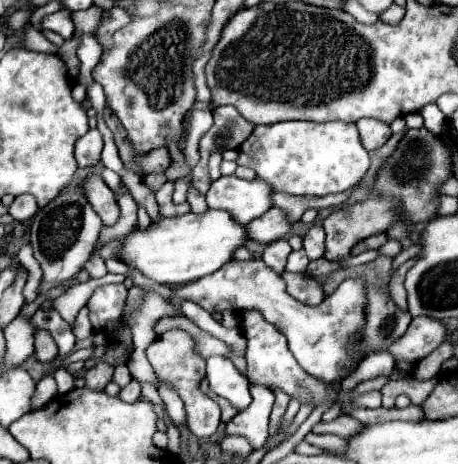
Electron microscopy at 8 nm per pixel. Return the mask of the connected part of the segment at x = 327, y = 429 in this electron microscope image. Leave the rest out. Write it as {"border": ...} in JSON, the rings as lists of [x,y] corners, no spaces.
{"border":[[[339,415],[337,419],[333,419],[331,423],[317,423],[313,427],[313,433],[331,433],[331,435],[339,435],[343,439],[351,439],[353,435],[361,433],[363,425],[359,421],[355,421],[353,417],[347,415]]]}

